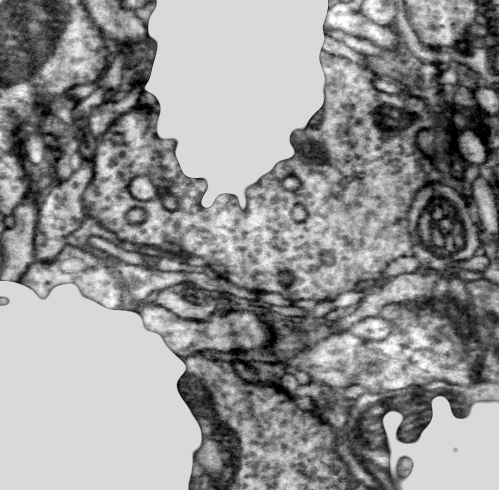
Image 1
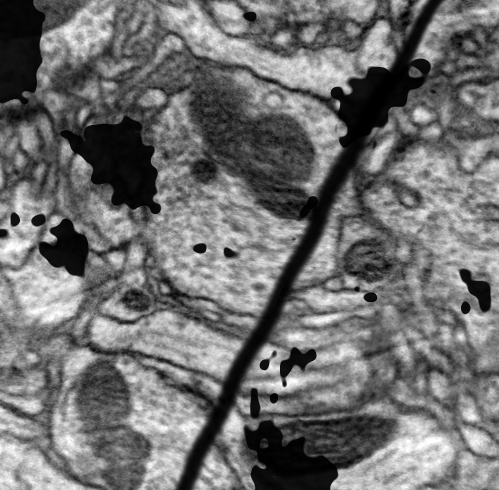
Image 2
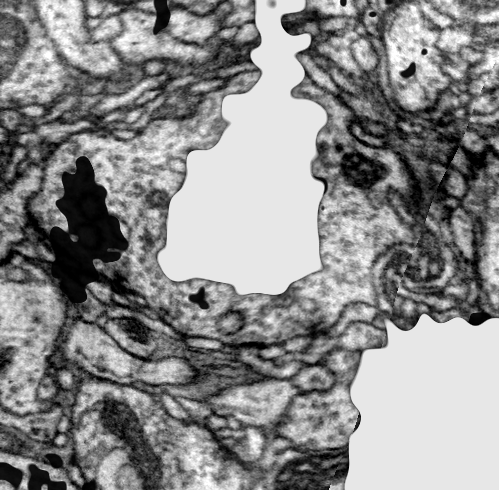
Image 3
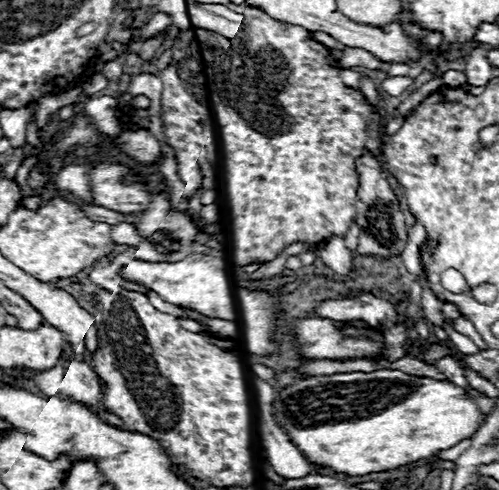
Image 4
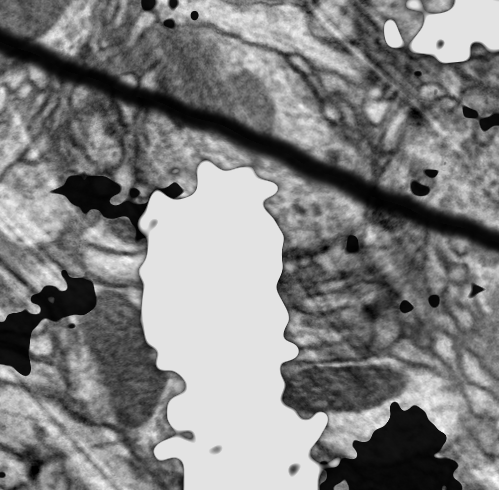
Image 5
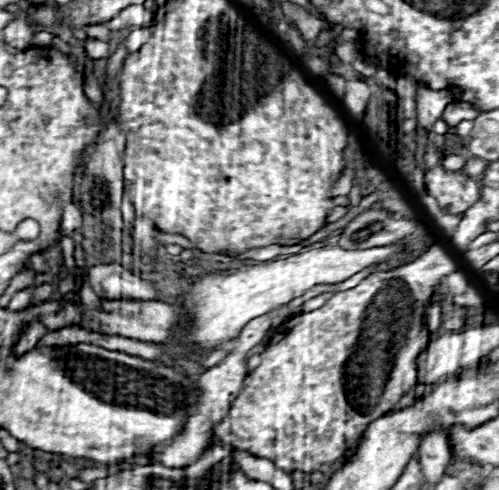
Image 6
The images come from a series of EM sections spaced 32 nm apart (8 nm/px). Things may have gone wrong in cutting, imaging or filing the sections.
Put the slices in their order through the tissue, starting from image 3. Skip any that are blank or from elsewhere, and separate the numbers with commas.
3, 1, 2, 5, 4, 6

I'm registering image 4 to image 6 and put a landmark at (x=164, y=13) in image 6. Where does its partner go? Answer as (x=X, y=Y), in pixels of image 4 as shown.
(x=325, y=56)

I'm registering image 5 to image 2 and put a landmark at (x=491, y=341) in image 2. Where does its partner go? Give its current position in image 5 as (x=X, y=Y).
(x=497, y=298)

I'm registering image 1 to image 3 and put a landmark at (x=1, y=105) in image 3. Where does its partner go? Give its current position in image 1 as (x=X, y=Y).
(x=47, y=89)

